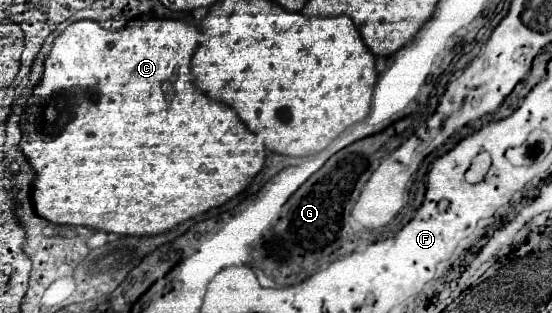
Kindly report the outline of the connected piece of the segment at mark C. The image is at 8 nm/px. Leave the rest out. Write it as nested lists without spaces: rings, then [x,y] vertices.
[[[80,20],[70,24],[52,44],[50,54],[44,60],[44,74],[40,82],[34,86],[32,96],[36,100],[26,102],[22,116],[20,116],[20,130],[22,140],[18,148],[32,164],[32,170],[36,172],[36,178],[32,182],[32,204],[34,212],[40,214],[40,218],[52,222],[52,224],[66,224],[66,226],[88,226],[92,230],[112,232],[112,234],[124,234],[124,236],[154,236],[164,234],[178,226],[180,222],[186,222],[198,214],[208,212],[210,208],[222,206],[236,194],[240,194],[254,176],[262,170],[266,148],[256,140],[256,136],[242,124],[242,120],[236,116],[232,108],[226,104],[220,104],[216,100],[210,100],[204,92],[200,92],[190,76],[186,74],[192,54],[196,50],[196,40],[200,36],[200,28],[196,24],[188,24],[182,20],[146,20],[142,26],[126,26],[122,30],[104,30],[100,24],[92,20]]]

